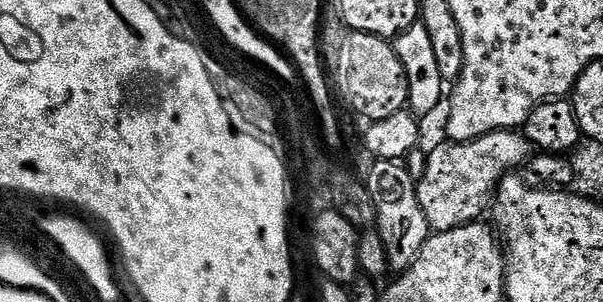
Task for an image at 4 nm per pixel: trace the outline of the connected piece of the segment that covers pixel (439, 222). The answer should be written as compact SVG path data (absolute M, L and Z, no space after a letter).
M517 131L489 132L468 142L445 142L439 148L429 149L423 178L416 184L420 210L434 232L447 232L465 224L475 223L482 211L492 204L492 193L502 177L525 165L528 144Z

